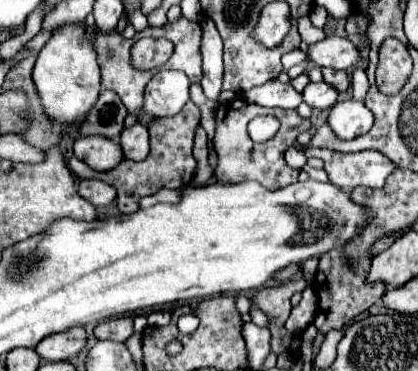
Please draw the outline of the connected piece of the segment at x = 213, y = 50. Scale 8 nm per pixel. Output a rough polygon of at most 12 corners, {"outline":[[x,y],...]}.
{"outline":[[210,19],[202,23],[204,95],[218,99],[223,79],[223,41]]}

